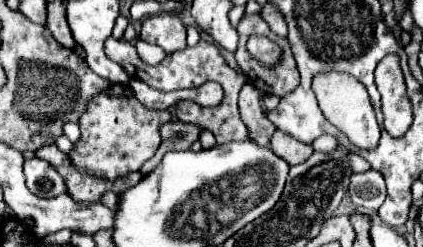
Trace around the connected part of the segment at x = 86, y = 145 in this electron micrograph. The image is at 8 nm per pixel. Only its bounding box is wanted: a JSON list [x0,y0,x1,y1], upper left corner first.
[68,85,170,181]

